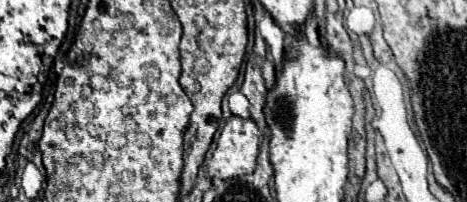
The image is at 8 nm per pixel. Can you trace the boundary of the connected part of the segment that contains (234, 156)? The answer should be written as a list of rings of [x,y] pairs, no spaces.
[[[231,116],[219,134],[217,148],[207,164],[207,174],[223,180],[251,174],[257,166],[261,140],[263,134],[251,118]]]

